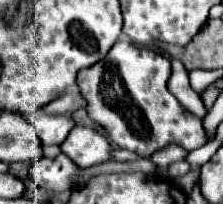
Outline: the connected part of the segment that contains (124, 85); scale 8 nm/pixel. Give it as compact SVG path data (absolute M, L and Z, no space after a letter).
M121 37L101 63L81 71L77 85L87 99L91 119L107 129L117 147L135 151L141 157L149 157L169 143L179 143L187 151L199 149L207 143L201 119L189 113L177 97L169 93L169 75L171 61L167 57Z

